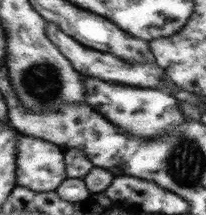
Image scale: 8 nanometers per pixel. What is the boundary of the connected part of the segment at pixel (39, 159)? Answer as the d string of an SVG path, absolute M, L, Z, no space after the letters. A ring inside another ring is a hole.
M22 133L19 135L16 185L35 192L55 190L67 178L63 164L65 150L51 142L43 142Z

